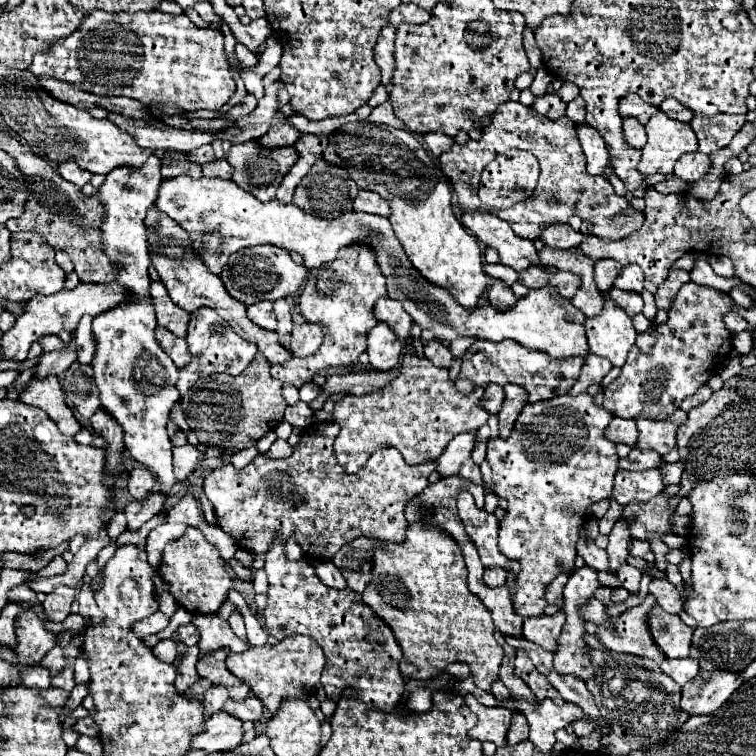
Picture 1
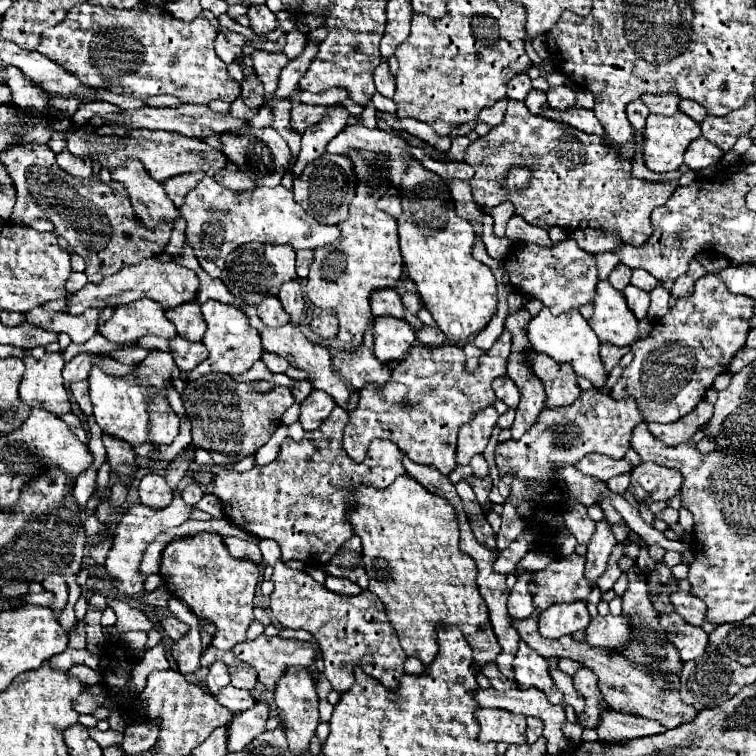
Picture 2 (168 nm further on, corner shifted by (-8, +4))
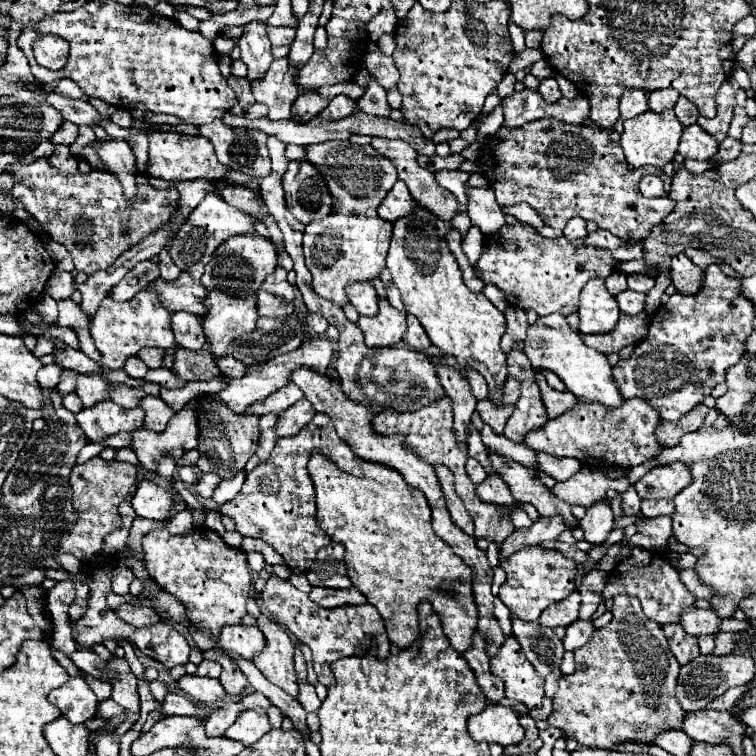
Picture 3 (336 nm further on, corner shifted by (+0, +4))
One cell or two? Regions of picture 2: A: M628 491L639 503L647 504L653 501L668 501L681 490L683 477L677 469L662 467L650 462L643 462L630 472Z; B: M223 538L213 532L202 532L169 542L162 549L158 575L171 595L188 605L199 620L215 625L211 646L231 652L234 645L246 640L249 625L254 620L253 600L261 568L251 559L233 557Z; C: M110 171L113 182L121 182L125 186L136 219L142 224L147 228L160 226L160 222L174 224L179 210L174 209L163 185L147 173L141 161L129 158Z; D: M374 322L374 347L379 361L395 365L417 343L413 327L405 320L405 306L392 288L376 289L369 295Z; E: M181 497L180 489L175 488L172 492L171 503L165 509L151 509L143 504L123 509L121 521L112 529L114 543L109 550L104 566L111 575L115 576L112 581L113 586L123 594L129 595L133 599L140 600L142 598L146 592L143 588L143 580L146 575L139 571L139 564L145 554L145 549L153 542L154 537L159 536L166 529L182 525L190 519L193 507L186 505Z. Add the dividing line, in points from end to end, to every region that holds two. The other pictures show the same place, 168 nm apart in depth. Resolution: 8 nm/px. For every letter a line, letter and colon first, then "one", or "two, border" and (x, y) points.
A: one
B: one
C: one
D: two, border (374, 318), (381, 315), (404, 318)
E: one

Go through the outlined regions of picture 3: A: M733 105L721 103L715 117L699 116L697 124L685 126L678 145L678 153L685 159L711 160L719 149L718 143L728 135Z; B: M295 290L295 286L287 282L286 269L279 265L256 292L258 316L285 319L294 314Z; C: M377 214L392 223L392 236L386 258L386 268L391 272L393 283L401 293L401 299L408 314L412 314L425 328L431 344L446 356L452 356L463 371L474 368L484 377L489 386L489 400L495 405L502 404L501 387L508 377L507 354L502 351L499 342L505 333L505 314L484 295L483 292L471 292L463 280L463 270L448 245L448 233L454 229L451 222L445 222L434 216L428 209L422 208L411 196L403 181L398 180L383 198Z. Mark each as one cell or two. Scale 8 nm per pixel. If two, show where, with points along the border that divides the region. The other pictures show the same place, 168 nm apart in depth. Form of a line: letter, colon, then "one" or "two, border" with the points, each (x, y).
A: two, border (697, 124), (708, 132), (718, 142)
B: two, border (261, 290), (276, 294), (292, 304)
C: two, border (415, 202), (411, 212), (405, 216), (400, 216), (392, 224)

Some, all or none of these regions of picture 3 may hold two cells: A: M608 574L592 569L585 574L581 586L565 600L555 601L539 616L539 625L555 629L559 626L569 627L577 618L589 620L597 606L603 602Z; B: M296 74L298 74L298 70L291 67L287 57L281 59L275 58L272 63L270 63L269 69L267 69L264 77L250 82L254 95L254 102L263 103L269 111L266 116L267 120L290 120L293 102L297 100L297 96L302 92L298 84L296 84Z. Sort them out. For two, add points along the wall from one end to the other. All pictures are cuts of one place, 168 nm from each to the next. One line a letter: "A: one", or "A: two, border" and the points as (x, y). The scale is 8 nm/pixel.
A: two, border (577, 589), (581, 599), (578, 608), (579, 617)
B: one

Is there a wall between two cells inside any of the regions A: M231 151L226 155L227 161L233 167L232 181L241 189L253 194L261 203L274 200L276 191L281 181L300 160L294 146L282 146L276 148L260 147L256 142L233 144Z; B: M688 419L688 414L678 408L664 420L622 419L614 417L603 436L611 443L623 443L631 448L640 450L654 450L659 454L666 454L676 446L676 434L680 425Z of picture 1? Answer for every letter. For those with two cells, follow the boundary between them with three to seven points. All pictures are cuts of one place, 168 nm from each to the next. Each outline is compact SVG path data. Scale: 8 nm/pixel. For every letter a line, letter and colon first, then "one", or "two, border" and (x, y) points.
A: one
B: two, border (634, 420), (637, 429), (636, 447)

